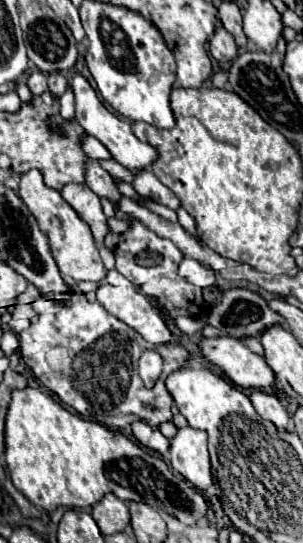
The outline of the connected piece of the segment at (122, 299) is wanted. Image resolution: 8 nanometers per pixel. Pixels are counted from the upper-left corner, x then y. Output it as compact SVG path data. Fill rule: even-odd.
M100 284L100 288L96 290L96 298L110 314L132 326L146 342L164 344L172 340L172 334L158 310L134 286Z

